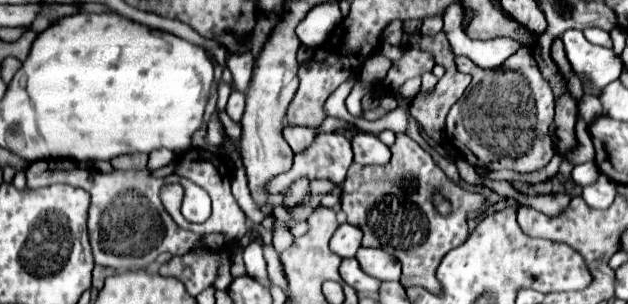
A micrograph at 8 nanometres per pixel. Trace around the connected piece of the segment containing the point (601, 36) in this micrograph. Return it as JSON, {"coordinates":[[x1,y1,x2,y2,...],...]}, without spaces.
{"coordinates":[[584,29,584,37,592,43,592,45,600,45,600,47,612,47,612,39,606,31,602,29]]}

